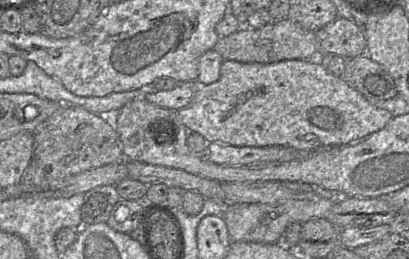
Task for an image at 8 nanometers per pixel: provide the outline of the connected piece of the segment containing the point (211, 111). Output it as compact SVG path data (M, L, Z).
M316 56L314 59L289 59L274 63L244 63L236 60L224 60L220 67L219 79L211 84L198 84L197 90L189 105L177 110L179 119L191 132L201 134L209 143L225 142L232 146L289 146L296 149L317 150L324 149L330 146L348 145L360 141L370 134L383 129L388 122L393 118L393 115L382 108L376 107L363 94L351 87L346 81L333 75L321 63L321 56Z

